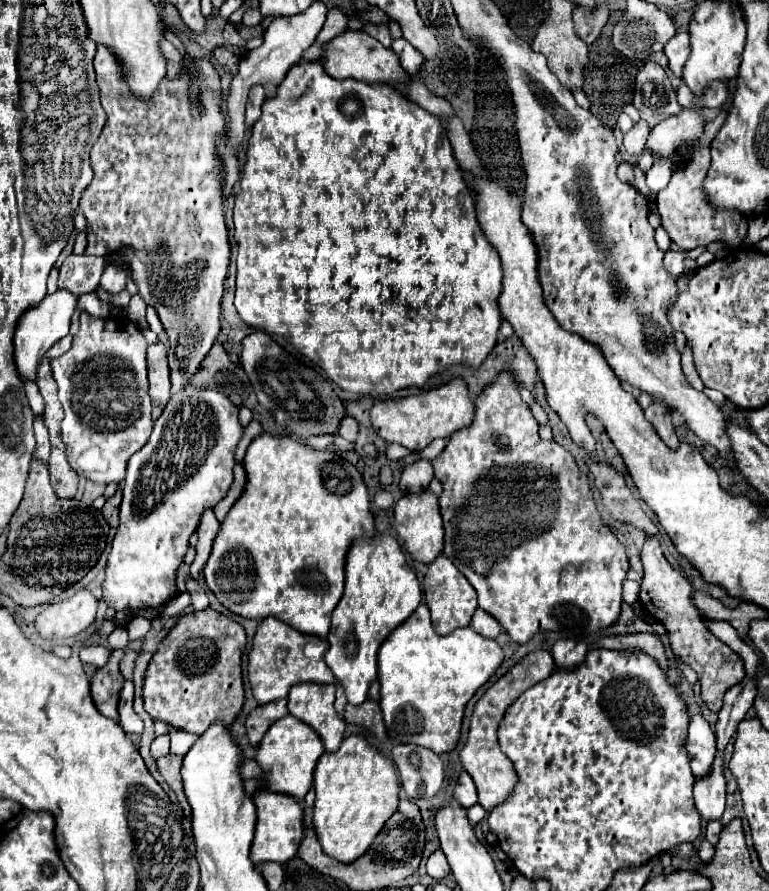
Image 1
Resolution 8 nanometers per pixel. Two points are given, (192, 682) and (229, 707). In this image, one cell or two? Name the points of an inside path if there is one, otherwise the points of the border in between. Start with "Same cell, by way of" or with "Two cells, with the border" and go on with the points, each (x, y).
Same cell, by way of (214, 686)

